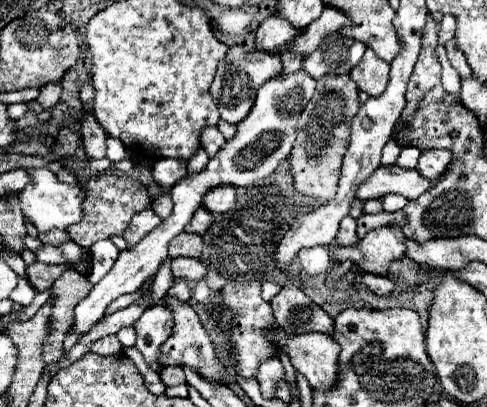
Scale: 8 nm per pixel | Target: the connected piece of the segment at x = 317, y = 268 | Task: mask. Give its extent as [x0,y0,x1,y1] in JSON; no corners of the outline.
[298,246,330,276]

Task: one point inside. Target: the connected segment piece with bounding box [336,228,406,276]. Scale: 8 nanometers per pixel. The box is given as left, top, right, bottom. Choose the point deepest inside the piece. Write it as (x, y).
(379, 247)

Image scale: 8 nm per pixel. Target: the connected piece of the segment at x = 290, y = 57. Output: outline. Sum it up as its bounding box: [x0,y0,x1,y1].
[280,52,304,74]

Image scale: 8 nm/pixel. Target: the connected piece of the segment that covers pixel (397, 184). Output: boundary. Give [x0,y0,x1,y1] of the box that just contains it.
[356,164,436,200]

